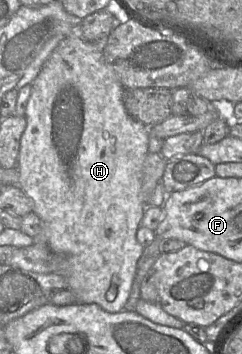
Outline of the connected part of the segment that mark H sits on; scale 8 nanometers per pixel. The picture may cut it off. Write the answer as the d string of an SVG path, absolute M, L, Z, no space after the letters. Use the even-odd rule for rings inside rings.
M78 34L65 37L53 50L39 74L31 83L31 95L28 99L25 119L26 128L20 140L17 163L17 185L32 200L33 211L41 220L41 232L33 237L34 242L45 244L53 253L62 256L62 268L56 274L62 275L72 293L76 303L97 304L109 313L117 313L125 308L129 298L131 286L136 273L138 260L144 247L137 241L136 232L141 224L143 212L146 208L141 201L141 185L143 180L143 165L149 145L149 128L134 119L127 112L123 102L124 87L117 74L104 57L105 40L87 41Z

